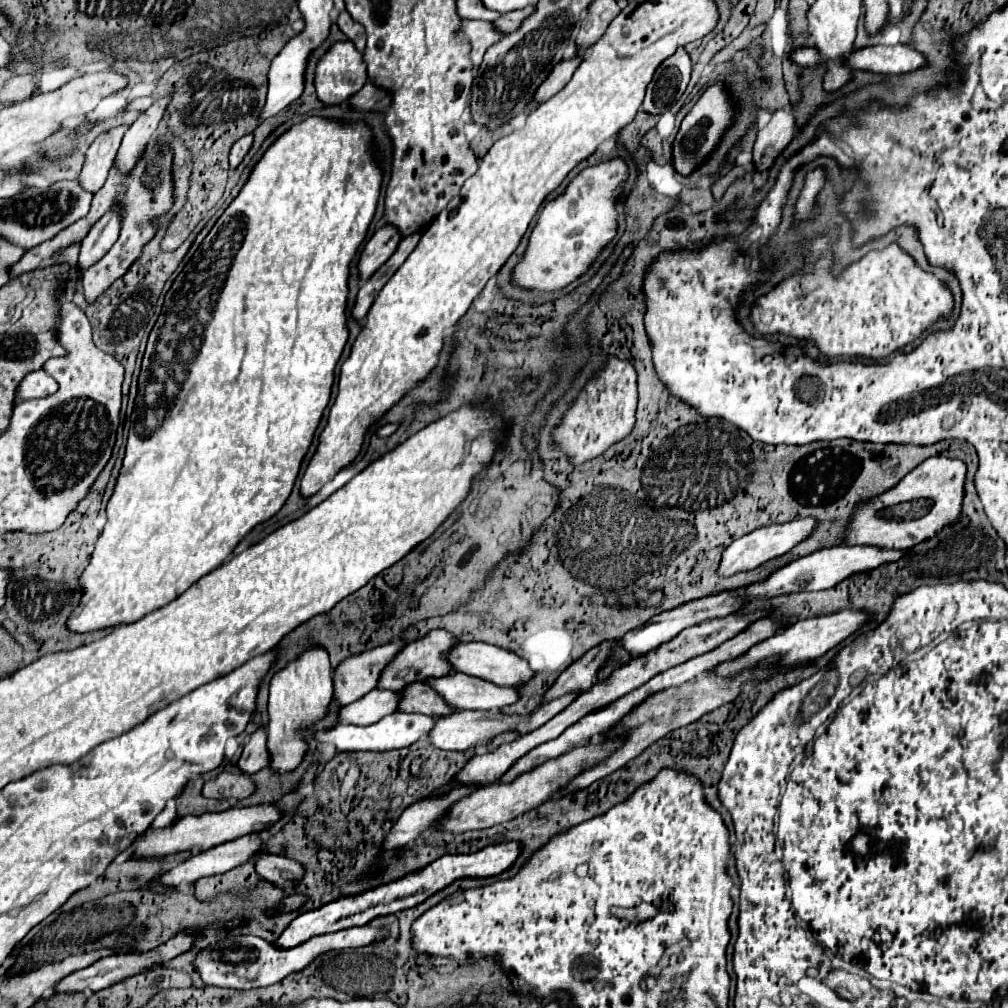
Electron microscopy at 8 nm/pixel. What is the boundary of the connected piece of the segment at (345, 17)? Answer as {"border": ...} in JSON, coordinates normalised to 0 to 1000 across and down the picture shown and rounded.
{"border":[[[339,10],[339,12],[335,14],[333,24],[335,24],[335,28],[345,36],[345,40],[349,40],[349,42],[351,42],[353,50],[355,50],[355,52],[361,52],[361,46],[363,46],[361,26],[359,26],[359,24],[355,24],[353,20],[349,20],[349,16],[347,16],[343,10]]]}

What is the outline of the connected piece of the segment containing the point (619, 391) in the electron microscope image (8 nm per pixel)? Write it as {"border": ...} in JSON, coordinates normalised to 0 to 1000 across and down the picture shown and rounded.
{"border":[[[611,353],[603,355],[603,365],[599,365],[593,371],[593,377],[587,377],[577,387],[573,401],[567,403],[567,407],[560,415],[560,421],[550,429],[554,444],[558,444],[565,452],[565,458],[569,462],[591,454],[605,440],[609,440],[609,438],[613,438],[613,437],[617,437],[619,433],[625,431],[625,427],[629,425],[629,419],[631,419],[631,413],[629,413],[631,411],[631,399],[633,399],[633,389],[631,389],[631,367],[629,367],[629,363],[623,357],[613,357]]]}

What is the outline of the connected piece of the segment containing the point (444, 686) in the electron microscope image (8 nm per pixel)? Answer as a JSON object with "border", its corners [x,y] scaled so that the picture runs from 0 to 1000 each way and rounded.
{"border":[[[448,667],[444,673],[429,673],[425,679],[456,704],[496,704],[516,694],[516,687],[510,683],[488,681],[458,667]]]}

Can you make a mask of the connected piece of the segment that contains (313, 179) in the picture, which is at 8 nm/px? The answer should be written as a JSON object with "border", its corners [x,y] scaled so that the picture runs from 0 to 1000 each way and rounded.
{"border":[[[308,115],[304,117],[300,123],[294,123],[290,125],[282,135],[278,135],[266,149],[264,153],[260,155],[260,159],[252,165],[244,185],[240,187],[240,190],[236,192],[236,196],[224,206],[224,210],[218,214],[218,218],[212,222],[212,226],[208,228],[208,232],[202,236],[198,248],[192,252],[192,256],[187,260],[187,264],[183,264],[183,268],[177,272],[177,276],[173,278],[171,286],[167,288],[165,292],[165,302],[161,306],[161,312],[155,319],[155,323],[151,325],[149,329],[149,335],[147,335],[147,343],[145,343],[145,351],[143,351],[143,357],[141,357],[141,389],[137,389],[141,401],[137,401],[137,407],[133,409],[135,415],[131,417],[131,423],[129,423],[129,431],[127,431],[127,440],[125,440],[125,452],[123,452],[123,460],[121,460],[121,466],[119,466],[119,472],[117,472],[117,478],[115,478],[115,484],[113,484],[113,490],[107,498],[107,504],[105,504],[105,510],[107,510],[107,518],[103,522],[103,528],[99,530],[97,538],[95,538],[95,544],[93,544],[93,550],[87,558],[87,562],[83,563],[81,571],[79,571],[79,585],[81,585],[81,591],[79,591],[79,597],[77,601],[73,603],[73,607],[67,611],[67,625],[71,627],[79,627],[79,629],[85,629],[85,627],[93,627],[93,625],[103,625],[103,623],[111,623],[111,621],[119,621],[119,619],[131,619],[131,617],[137,617],[141,611],[153,607],[155,603],[161,603],[163,599],[171,597],[173,593],[177,593],[183,585],[187,585],[192,577],[196,577],[200,571],[204,571],[206,567],[214,565],[216,562],[222,560],[222,556],[232,548],[232,544],[238,540],[238,536],[256,520],[268,516],[284,498],[284,494],[288,492],[290,488],[290,482],[292,482],[292,476],[296,472],[296,466],[298,466],[298,460],[300,460],[300,454],[302,450],[306,448],[308,444],[308,438],[310,438],[310,433],[317,421],[317,415],[319,415],[319,409],[321,405],[325,403],[325,397],[327,397],[327,387],[329,387],[329,381],[331,381],[331,365],[339,353],[339,347],[341,347],[341,341],[345,337],[345,325],[343,325],[343,313],[341,313],[341,306],[343,306],[343,294],[345,294],[345,270],[347,270],[347,260],[355,248],[355,244],[359,242],[361,234],[363,234],[363,228],[365,228],[365,222],[373,210],[373,202],[375,202],[375,194],[377,194],[377,183],[379,183],[379,169],[375,167],[375,163],[369,159],[369,153],[367,153],[367,129],[361,125],[361,123],[351,123],[351,125],[337,125],[335,121],[327,121],[327,119],[321,119],[321,117],[315,117],[315,115]]]}

